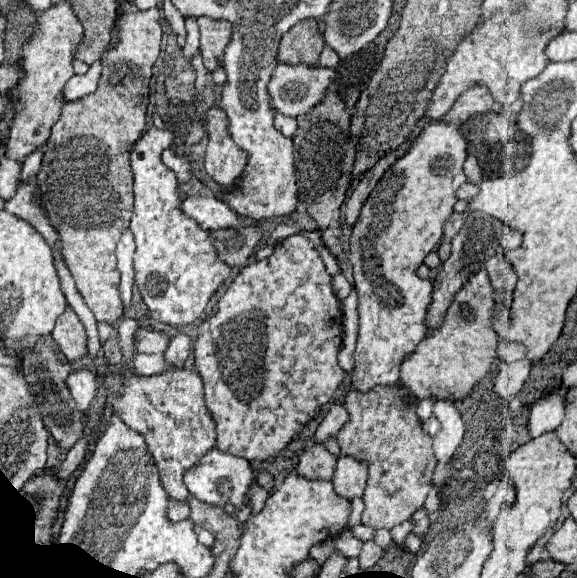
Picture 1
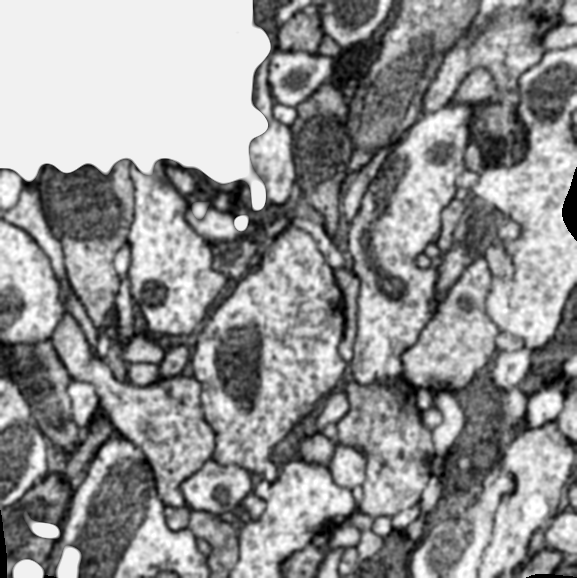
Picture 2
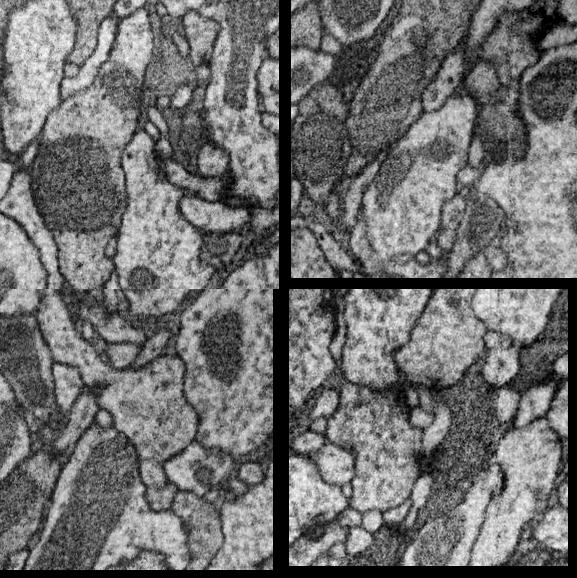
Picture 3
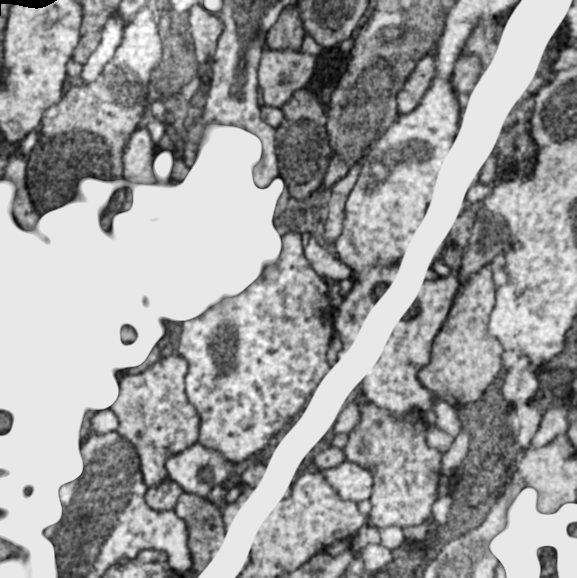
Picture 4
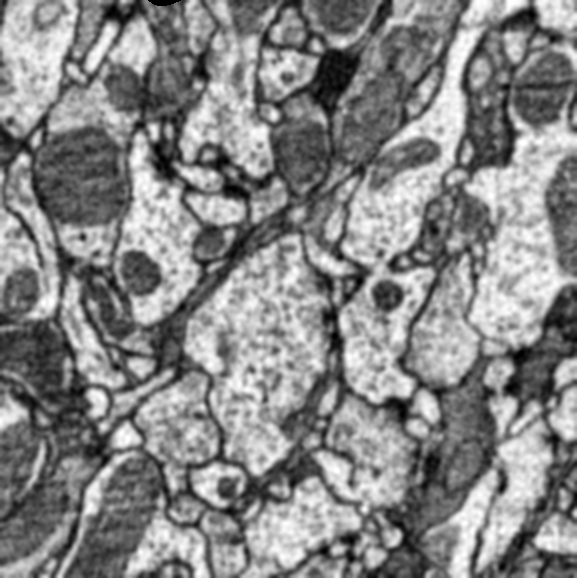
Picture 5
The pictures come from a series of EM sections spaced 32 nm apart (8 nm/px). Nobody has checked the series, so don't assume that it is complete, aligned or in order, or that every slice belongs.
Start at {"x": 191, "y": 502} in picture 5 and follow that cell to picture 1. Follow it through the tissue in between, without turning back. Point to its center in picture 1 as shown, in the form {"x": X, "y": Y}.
{"x": 177, "y": 512}

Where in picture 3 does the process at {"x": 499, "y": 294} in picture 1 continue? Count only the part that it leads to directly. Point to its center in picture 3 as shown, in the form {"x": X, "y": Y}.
{"x": 496, "y": 257}

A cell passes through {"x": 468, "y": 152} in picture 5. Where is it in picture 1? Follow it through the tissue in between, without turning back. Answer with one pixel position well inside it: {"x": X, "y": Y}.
{"x": 471, "y": 167}

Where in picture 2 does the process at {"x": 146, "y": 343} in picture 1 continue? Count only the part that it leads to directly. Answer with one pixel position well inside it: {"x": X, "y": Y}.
{"x": 141, "y": 350}

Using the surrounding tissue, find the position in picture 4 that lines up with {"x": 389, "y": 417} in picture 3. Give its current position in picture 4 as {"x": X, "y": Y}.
{"x": 409, "y": 435}

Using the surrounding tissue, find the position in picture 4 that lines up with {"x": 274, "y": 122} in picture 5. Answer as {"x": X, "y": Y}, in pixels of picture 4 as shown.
{"x": 273, "y": 124}

